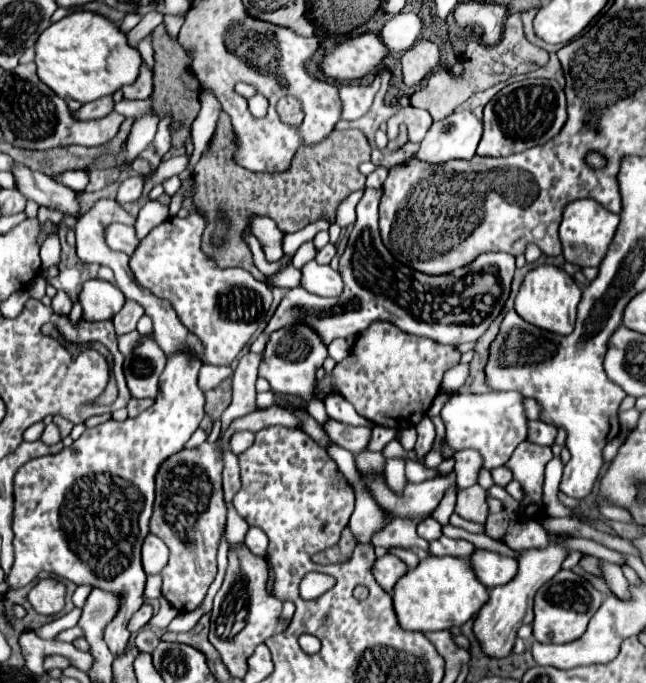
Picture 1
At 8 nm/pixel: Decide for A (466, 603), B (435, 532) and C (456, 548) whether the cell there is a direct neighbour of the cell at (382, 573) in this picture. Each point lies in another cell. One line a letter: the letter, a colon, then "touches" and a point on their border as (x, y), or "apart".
A: touches (398, 579)
B: apart
C: apart

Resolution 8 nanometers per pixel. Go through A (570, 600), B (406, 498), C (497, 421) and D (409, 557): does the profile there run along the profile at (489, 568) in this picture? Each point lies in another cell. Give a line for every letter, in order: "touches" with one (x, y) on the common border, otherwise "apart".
A: apart
B: apart
C: apart
D: apart

